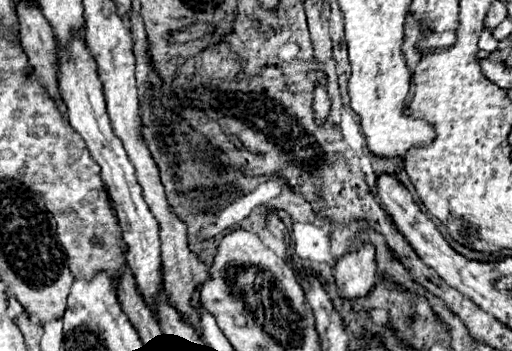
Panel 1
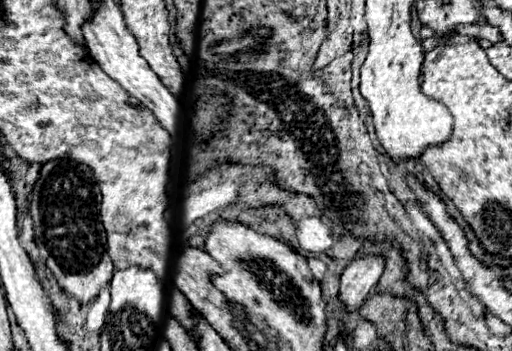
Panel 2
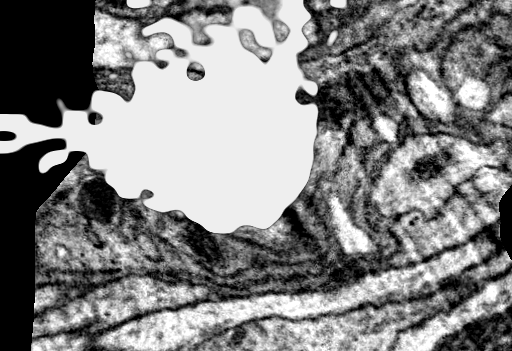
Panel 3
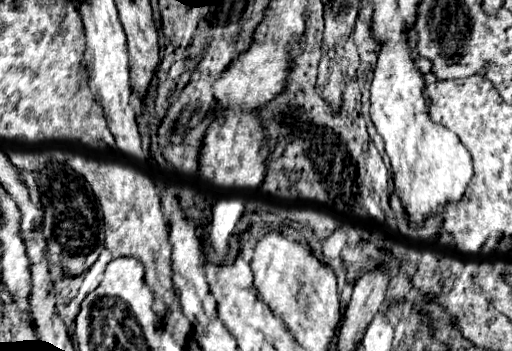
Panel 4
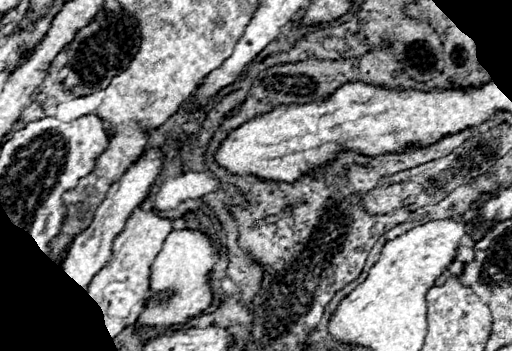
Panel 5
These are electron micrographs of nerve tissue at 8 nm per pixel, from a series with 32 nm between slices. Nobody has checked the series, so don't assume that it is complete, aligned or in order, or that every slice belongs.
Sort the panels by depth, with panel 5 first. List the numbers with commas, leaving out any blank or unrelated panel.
5, 4, 3, 2, 1

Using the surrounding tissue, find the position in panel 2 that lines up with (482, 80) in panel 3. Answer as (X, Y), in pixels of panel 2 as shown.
(372, 344)

